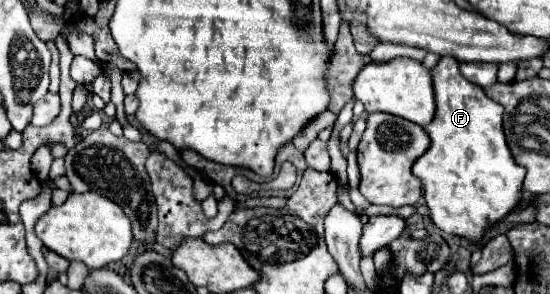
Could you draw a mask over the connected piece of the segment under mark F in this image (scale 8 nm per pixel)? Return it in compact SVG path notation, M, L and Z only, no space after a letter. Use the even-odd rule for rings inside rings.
M449 56L441 58L431 74L437 102L435 118L431 124L425 126L425 132L431 136L431 148L413 164L413 174L423 184L423 194L433 224L445 234L453 234L469 240L471 244L479 244L489 228L493 228L511 210L519 206L523 196L521 190L525 170L513 160L511 150L507 148L501 126L501 114L503 114L501 104L489 100L479 86L473 86L469 80L465 80L459 72L457 60L449 60Z

